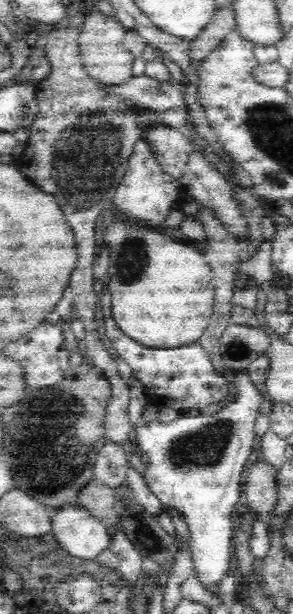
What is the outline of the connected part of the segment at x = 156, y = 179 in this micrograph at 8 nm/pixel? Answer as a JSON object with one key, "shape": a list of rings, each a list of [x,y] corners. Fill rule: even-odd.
{"shape":[[[143,136],[136,141],[124,179],[118,185],[114,197],[107,200],[107,206],[116,208],[127,219],[142,220],[150,225],[164,223],[164,218],[172,208],[181,209],[181,201],[188,195],[185,187],[170,177],[162,167],[158,165],[151,145],[143,139]]]}

